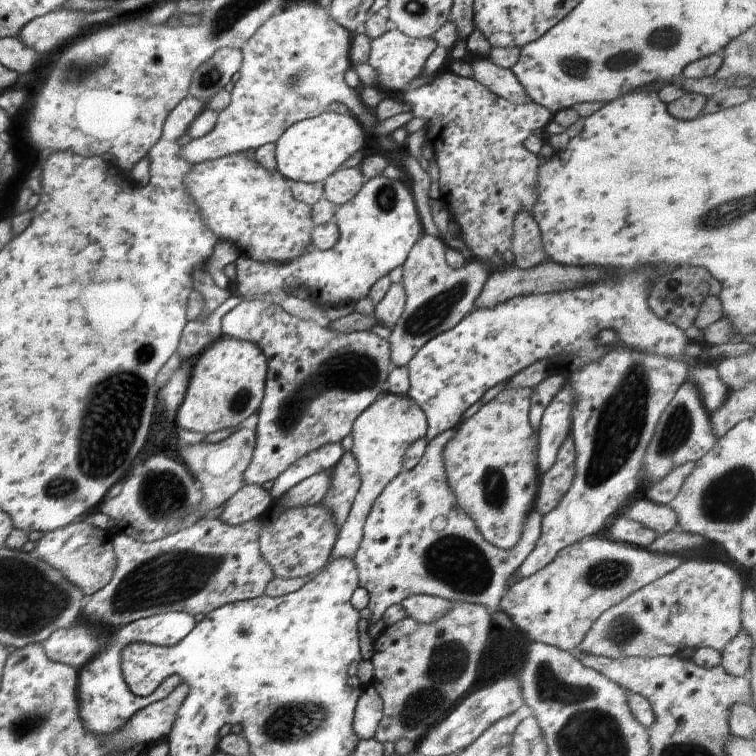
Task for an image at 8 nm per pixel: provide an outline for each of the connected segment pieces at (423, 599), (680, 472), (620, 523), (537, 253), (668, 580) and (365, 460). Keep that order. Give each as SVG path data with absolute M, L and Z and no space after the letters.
M412 595L405 598L401 605L412 620L420 624L432 624L442 618L454 603L432 595Z
M684 462L682 466L674 468L668 476L650 484L649 489L645 490L645 498L654 504L667 505L680 492L684 481L691 474L692 468L694 468L693 462Z
M625 515L613 517L609 521L604 534L613 541L638 546L642 549L647 549L659 536L654 530L642 526L640 522L626 518Z
M522 210L520 214L516 214L513 226L511 249L514 253L514 264L518 268L528 270L549 260L542 248L542 236L531 212Z
M701 560L684 561L672 572L643 586L628 598L622 599L616 606L600 614L584 636L584 640L571 653L575 657L578 654L592 654L606 658L630 658L674 656L686 648L700 647L710 647L719 653L724 652L728 642L737 636L740 628L743 628L740 602L742 592L748 584L748 576L733 566Z
M386 393L382 399L374 401L353 424L351 448L352 456L356 458L360 488L354 498L349 515L346 517L332 549L331 558L352 558L363 537L363 526L370 514L376 498L393 478L403 471L404 454L408 446L416 440L424 438L427 432L427 418L424 411L409 395L398 396Z

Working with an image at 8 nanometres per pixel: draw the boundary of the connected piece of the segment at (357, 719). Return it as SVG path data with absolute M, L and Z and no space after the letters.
M365 686L358 699L353 718L354 734L358 739L372 738L382 720L383 702L374 686Z

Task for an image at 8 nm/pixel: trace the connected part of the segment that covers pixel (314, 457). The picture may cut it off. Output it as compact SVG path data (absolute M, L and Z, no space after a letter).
M336 443L327 444L320 450L314 450L312 454L306 454L304 458L298 458L292 466L288 466L288 470L284 470L276 480L272 481L273 487L270 489L270 496L278 500L305 478L319 472L330 472L342 455L342 446L340 443Z

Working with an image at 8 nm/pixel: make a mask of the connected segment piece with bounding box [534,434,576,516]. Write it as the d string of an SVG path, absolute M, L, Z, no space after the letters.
M570 434L560 444L560 450L556 454L556 462L552 464L552 468L540 477L538 494L534 502L534 509L538 514L546 516L560 504L560 500L564 498L564 494L574 482L574 474L576 474L574 462L576 462L575 444Z

